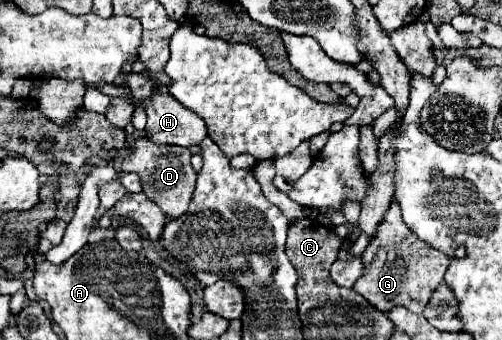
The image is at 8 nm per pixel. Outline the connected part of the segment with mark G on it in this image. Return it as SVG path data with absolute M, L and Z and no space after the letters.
M393 197L387 215L383 215L383 223L379 223L375 237L371 237L371 243L363 253L363 265L365 271L357 279L353 289L371 305L381 311L391 311L393 307L403 305L413 313L423 313L433 291L443 281L449 259L405 227L399 211L399 201Z

